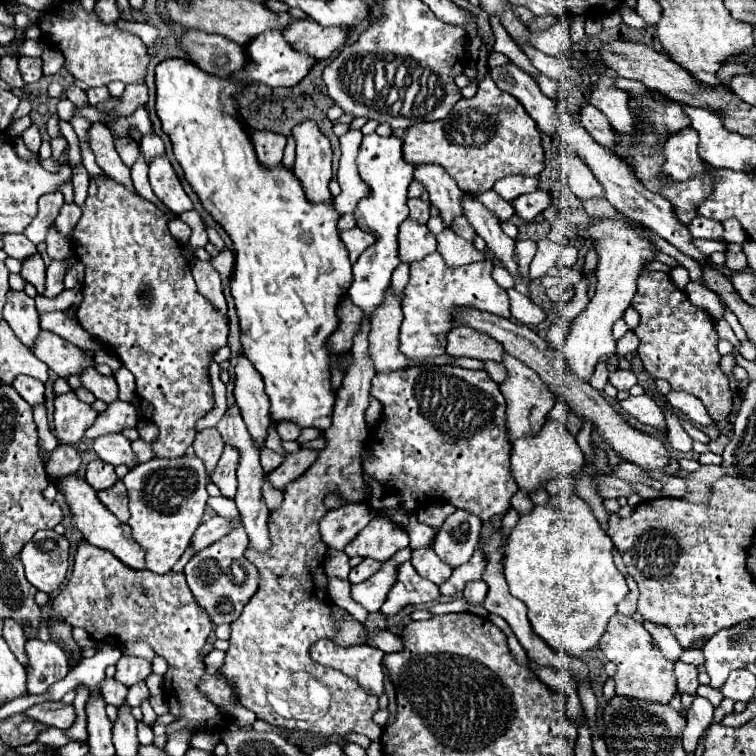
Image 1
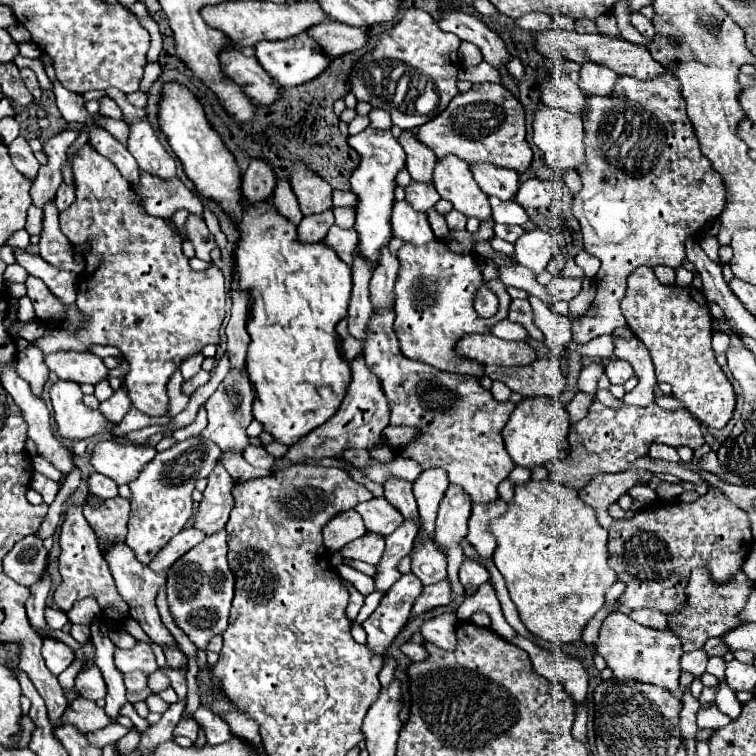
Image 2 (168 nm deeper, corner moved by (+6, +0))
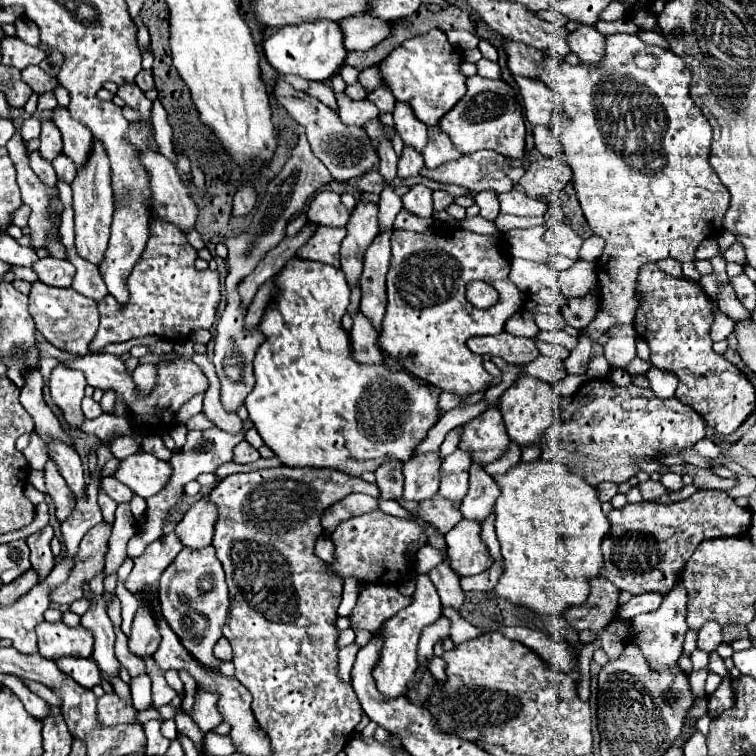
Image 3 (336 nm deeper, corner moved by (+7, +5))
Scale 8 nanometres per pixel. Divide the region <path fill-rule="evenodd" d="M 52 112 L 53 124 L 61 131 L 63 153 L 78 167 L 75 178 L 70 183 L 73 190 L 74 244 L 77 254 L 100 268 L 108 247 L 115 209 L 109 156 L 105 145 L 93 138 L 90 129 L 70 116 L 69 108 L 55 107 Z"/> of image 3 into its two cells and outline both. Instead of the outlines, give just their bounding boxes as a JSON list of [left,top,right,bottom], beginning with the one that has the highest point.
[[52,107,93,168],[70,140,115,268]]

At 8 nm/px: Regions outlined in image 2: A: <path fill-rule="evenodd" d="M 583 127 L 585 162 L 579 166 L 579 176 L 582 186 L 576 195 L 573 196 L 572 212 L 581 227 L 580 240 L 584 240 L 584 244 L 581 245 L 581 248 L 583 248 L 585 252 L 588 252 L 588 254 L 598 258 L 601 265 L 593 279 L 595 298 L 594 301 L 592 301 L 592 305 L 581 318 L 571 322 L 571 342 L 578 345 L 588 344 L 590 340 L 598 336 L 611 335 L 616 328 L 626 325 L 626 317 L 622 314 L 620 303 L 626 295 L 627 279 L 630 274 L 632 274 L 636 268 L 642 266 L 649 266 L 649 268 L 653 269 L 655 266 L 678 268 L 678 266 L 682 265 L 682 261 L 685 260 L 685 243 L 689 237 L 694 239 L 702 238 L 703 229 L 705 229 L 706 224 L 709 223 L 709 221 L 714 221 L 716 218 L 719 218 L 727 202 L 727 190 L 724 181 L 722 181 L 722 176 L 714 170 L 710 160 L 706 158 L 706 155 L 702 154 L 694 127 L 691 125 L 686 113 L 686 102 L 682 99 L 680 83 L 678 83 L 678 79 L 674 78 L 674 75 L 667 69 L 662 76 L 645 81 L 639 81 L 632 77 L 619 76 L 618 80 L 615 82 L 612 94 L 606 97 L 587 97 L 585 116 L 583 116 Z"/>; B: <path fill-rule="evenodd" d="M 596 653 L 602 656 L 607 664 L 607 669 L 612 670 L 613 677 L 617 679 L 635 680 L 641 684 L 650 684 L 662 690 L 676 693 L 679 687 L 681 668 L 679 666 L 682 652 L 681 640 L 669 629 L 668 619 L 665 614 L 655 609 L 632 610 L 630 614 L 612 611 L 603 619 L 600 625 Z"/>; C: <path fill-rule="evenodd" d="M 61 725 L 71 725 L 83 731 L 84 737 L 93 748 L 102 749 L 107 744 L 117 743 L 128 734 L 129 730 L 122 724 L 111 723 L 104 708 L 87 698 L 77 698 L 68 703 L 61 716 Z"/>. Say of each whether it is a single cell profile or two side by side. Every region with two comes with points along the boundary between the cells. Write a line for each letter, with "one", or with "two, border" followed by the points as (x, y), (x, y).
A: one
B: two, border (626, 615), (640, 624), (653, 629), (668, 629)
C: two, border (111, 723), (97, 729), (84, 733)

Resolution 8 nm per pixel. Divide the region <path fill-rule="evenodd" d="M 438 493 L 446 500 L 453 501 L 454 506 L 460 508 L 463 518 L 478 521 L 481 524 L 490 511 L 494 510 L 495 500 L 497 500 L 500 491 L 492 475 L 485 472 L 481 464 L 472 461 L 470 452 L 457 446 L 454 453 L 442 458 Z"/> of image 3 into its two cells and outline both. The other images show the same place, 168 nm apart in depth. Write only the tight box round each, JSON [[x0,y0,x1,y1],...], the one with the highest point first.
[[438,446,471,508],[460,461,499,524]]

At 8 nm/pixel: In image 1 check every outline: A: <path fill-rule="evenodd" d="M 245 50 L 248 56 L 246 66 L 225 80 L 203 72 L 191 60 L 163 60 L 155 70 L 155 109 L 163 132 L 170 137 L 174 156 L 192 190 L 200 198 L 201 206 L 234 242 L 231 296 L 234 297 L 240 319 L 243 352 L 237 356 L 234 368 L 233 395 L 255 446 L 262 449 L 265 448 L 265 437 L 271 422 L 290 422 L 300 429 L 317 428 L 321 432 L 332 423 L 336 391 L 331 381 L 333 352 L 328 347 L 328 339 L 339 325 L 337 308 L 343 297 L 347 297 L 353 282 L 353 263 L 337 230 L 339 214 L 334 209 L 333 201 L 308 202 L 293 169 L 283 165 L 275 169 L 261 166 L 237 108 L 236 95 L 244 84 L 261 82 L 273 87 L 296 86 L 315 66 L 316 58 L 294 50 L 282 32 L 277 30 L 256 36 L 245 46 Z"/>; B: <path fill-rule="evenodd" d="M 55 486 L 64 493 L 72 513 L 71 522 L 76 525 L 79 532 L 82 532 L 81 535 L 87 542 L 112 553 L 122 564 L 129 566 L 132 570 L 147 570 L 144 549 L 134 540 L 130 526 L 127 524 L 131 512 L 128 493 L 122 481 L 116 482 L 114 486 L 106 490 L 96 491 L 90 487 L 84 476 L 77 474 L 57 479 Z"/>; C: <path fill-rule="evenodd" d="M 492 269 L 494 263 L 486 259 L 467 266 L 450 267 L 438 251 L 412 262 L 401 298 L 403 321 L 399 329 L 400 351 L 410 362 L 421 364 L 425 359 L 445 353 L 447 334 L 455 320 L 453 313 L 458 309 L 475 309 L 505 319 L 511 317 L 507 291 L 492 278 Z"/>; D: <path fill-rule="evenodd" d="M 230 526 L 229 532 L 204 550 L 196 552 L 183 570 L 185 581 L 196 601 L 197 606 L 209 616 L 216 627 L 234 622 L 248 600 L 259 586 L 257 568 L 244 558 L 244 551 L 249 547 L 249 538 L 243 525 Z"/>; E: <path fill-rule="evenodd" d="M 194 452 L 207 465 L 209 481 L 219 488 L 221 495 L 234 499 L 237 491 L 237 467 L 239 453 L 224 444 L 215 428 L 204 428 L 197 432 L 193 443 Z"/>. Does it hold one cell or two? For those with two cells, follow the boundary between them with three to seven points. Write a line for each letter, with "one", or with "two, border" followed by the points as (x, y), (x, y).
A: two, border (242, 353), (249, 359), (261, 376), (265, 394), (269, 401), (268, 417), (271, 421)
B: two, border (97, 491), (95, 493), (97, 499), (122, 522), (126, 523)
C: one
D: one
E: two, border (225, 445), (211, 471), (211, 475)

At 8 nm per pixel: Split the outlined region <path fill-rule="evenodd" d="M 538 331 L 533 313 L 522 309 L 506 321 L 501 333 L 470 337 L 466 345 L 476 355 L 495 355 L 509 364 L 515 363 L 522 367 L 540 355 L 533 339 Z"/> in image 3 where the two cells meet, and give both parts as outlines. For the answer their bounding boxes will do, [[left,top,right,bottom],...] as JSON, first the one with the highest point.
[[504,309,540,338],[466,330,540,367]]

